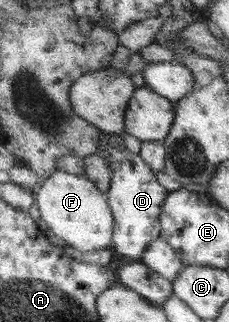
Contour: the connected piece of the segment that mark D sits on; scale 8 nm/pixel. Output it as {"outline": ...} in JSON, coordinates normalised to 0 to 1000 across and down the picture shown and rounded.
{"outline":[[[445,410],[428,472],[450,475],[485,506],[489,581],[467,606],[502,680],[498,776],[559,798],[576,814],[616,814],[616,795],[633,789],[633,776],[651,770],[659,752],[703,733],[699,677],[742,596],[686,565],[664,516],[633,503],[611,475],[585,478],[546,453],[502,460],[485,438],[493,438],[493,419]]]}

